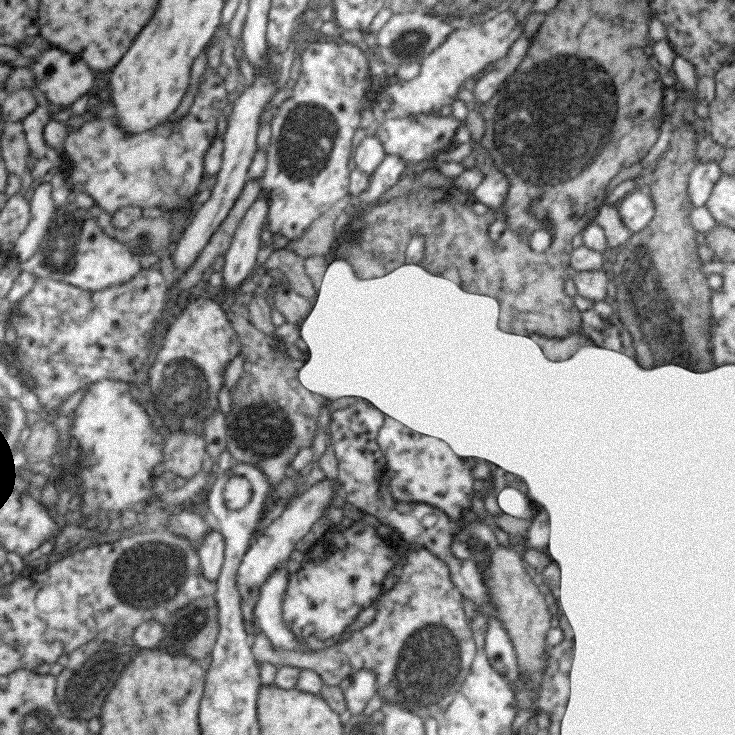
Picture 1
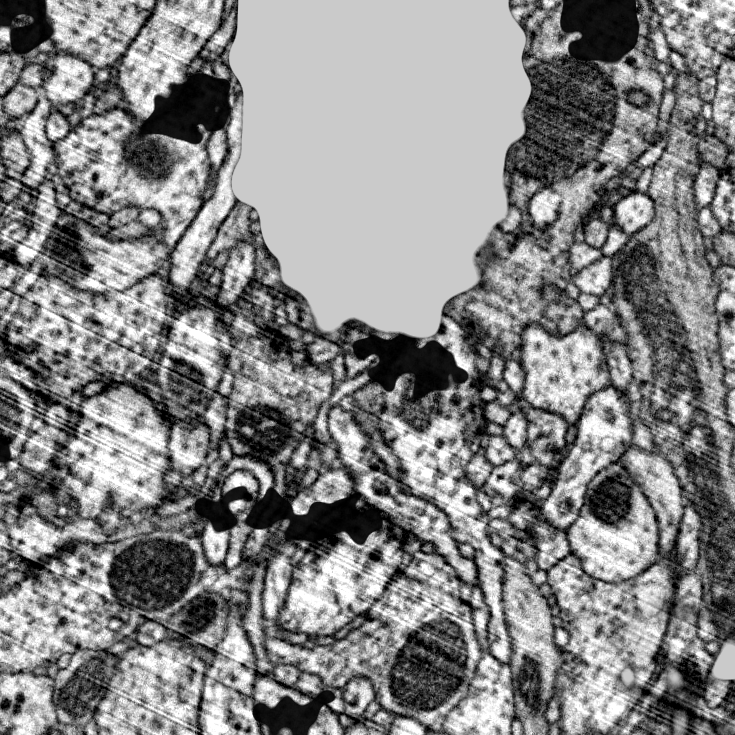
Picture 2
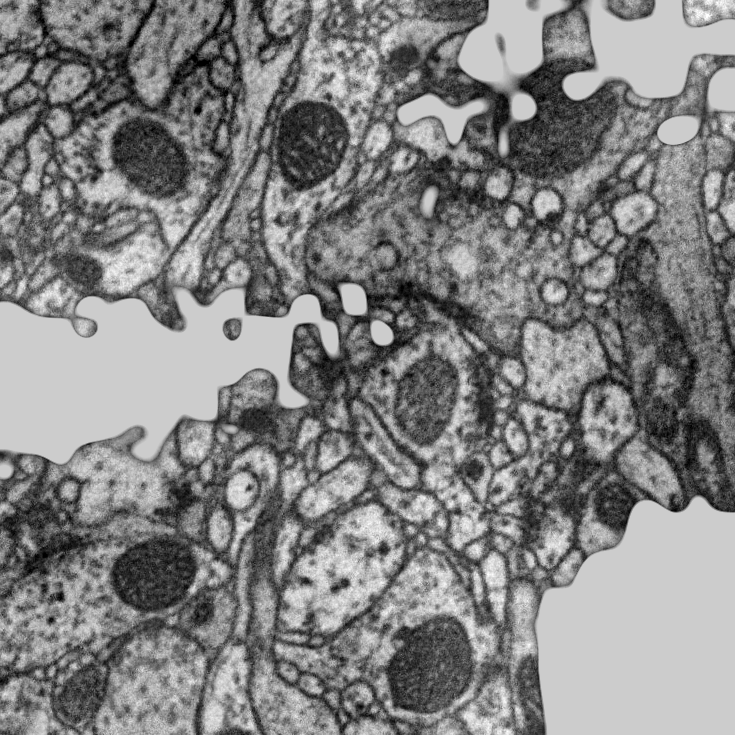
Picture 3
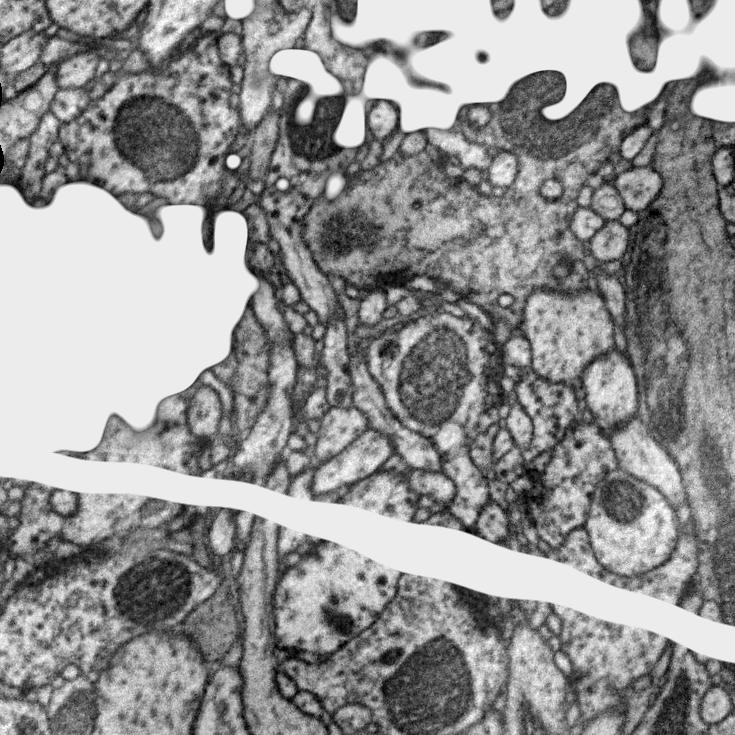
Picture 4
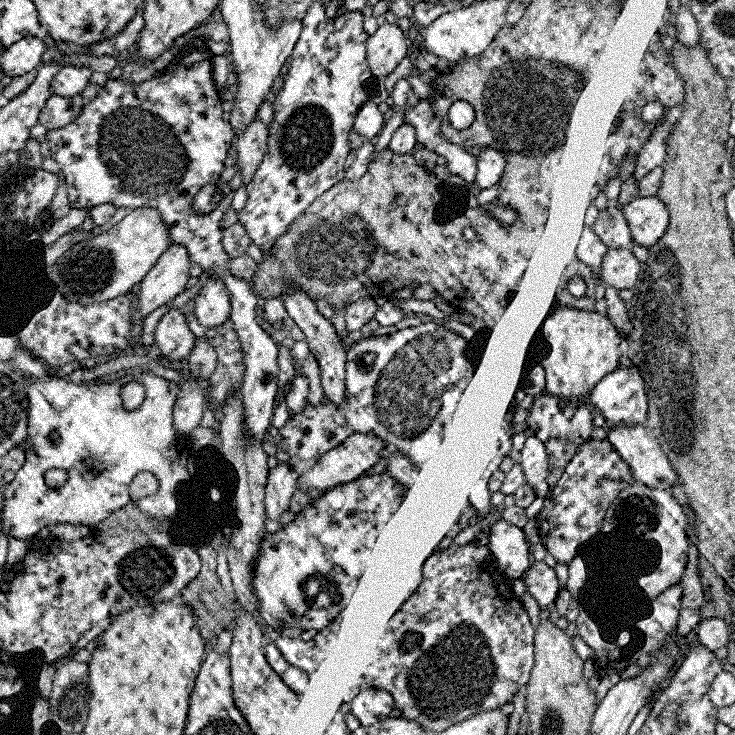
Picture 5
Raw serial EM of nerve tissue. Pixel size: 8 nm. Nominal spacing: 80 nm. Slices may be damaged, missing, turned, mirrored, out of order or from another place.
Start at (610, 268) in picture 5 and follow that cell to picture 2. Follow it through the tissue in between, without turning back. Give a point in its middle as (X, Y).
(594, 280)

